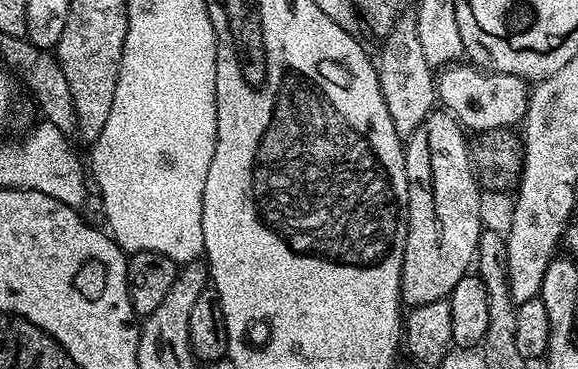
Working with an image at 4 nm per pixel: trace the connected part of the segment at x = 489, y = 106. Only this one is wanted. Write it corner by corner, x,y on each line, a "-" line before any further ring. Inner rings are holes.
454,62
440,69
436,81
440,107
470,133
492,134
509,130
512,124
517,126
524,121
529,108
531,88
520,76
487,72
468,62

